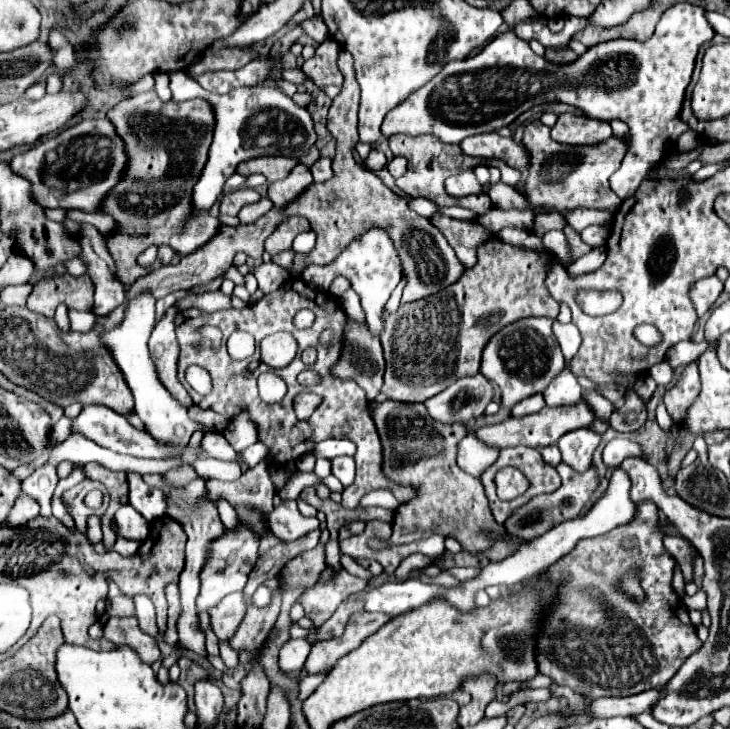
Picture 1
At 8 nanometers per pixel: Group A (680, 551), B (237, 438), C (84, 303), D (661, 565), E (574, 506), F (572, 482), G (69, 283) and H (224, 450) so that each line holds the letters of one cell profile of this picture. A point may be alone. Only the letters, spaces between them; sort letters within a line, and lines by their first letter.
A
B
C G
D
E F
H

